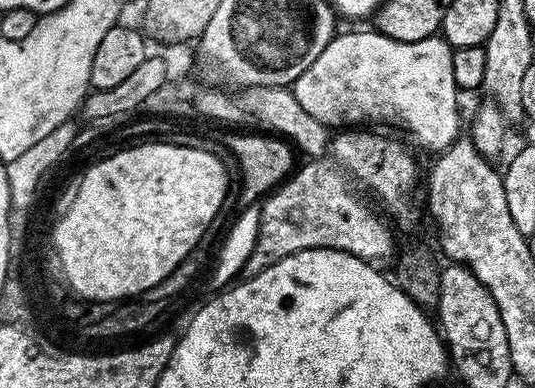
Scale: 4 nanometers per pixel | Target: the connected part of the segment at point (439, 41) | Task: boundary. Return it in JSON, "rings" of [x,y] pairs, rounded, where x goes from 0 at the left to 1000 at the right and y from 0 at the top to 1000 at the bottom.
{"rings":[[[690,75],[626,93],[546,216],[553,258],[570,289],[615,330],[723,314],[776,345],[796,387],[839,384],[860,351],[860,235],[852,196],[845,196],[849,129],[826,93],[742,108],[708,88],[705,75]]]}

